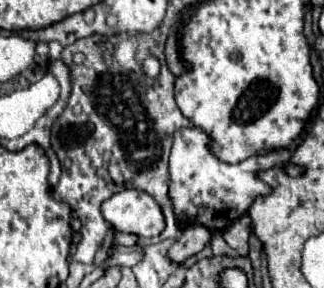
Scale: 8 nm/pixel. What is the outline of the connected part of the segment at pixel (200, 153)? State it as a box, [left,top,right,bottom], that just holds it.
[169,127,299,231]

